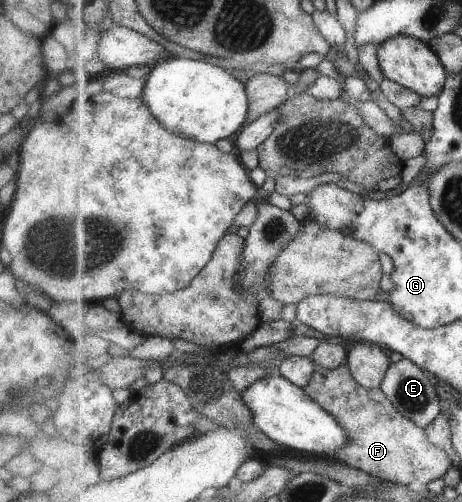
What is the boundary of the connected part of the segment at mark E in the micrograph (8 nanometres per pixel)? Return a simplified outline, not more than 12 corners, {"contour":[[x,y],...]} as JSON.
{"contour":[[410,358],[381,389],[421,428],[441,414],[438,380]]}

